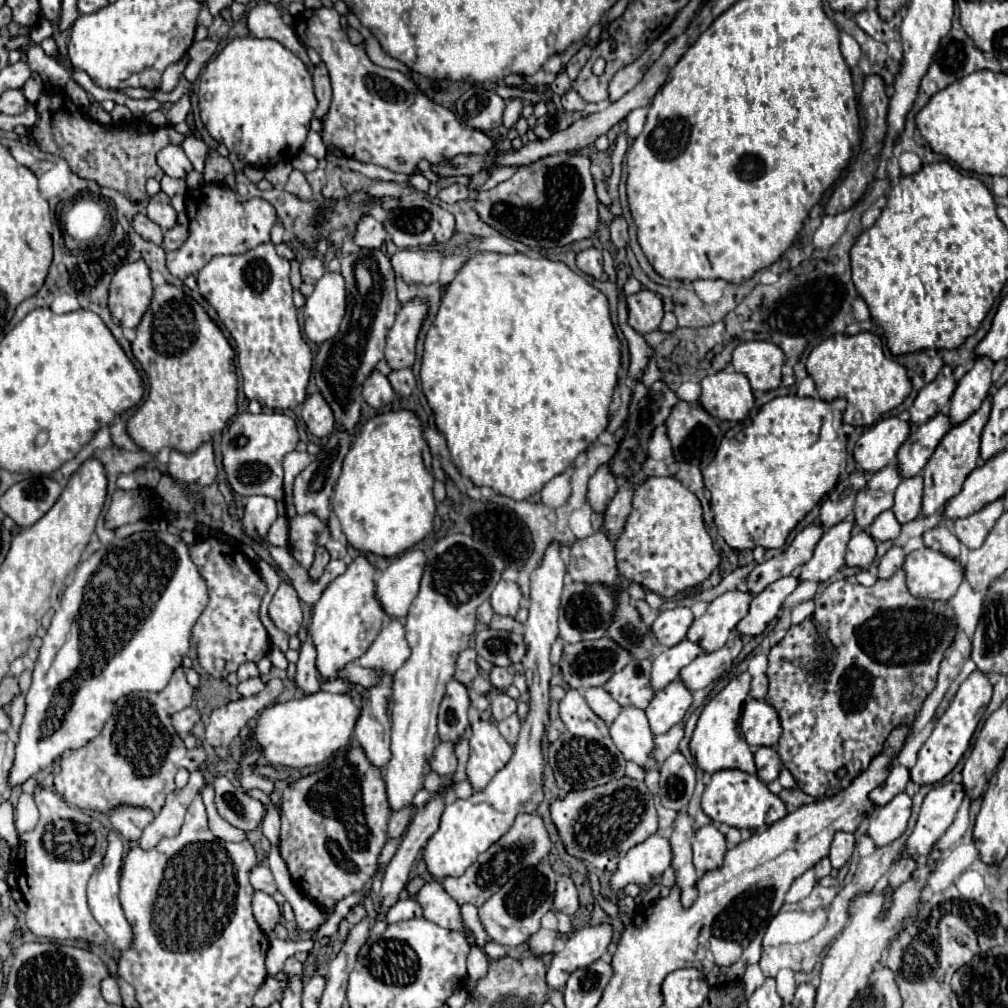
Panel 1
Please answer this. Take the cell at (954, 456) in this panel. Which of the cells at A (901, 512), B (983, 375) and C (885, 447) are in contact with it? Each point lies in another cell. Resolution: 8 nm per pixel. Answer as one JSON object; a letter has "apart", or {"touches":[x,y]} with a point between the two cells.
{"A":{"touches":[922,493]},"B":{"touches":[970,414]},"C":"apart"}

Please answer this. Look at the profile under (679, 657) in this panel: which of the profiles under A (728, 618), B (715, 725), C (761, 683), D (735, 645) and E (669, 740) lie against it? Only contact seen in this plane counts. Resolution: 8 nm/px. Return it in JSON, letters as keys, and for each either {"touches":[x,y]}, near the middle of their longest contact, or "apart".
{"A":{"touches":[695,643]},"B":"apart","C":"apart","D":{"touches":[688,664]},"E":"apart"}

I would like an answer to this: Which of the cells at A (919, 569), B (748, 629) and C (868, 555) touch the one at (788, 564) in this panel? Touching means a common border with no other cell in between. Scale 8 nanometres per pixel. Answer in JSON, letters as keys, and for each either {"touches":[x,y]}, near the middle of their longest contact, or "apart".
{"A":"apart","B":{"touches":[772,583]},"C":"apart"}

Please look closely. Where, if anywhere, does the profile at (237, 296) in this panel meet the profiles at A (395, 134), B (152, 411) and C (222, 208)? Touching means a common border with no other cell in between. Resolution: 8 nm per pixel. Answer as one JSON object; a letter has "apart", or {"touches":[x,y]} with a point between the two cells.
{"A":"apart","B":{"touches":[236,365]},"C":{"touches":[231,254]}}

